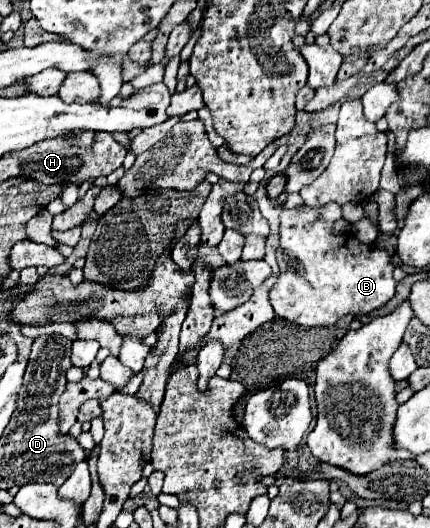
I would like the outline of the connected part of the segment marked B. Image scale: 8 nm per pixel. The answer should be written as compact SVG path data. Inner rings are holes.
M302 206L302 208L298 208L298 210L284 210L284 212L282 212L282 216L280 216L280 246L278 246L278 250L276 250L276 258L278 258L278 266L280 266L280 276L278 276L276 284L274 284L272 290L270 290L270 304L272 304L274 314L276 314L278 318L284 318L284 320L294 322L294 324L298 324L298 326L306 326L306 328L312 328L312 326L332 326L332 324L336 324L336 322L338 322L342 316L346 316L346 314L354 314L354 316L370 314L370 312L382 308L382 306L394 296L396 280L392 278L394 266L390 264L388 254L386 254L384 250L376 248L376 246L362 244L362 242L360 242L354 234L350 234L350 232L336 236L336 234L332 232L332 224L318 220L318 210L316 210L316 208Z

